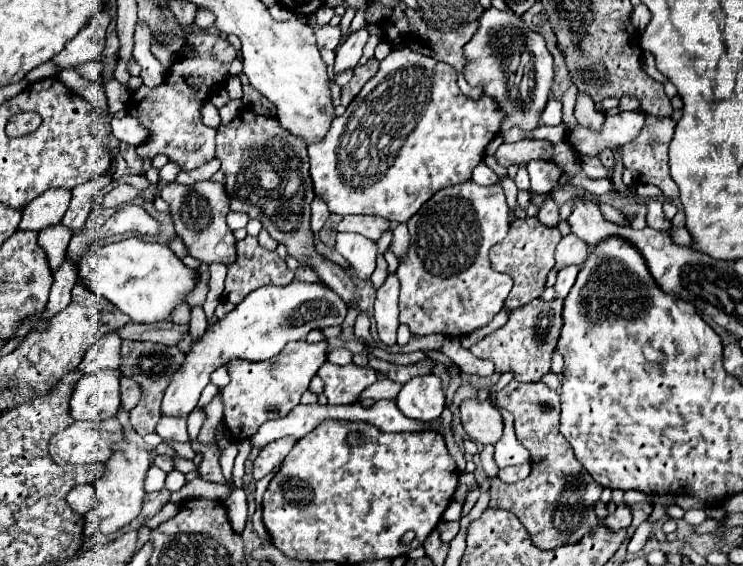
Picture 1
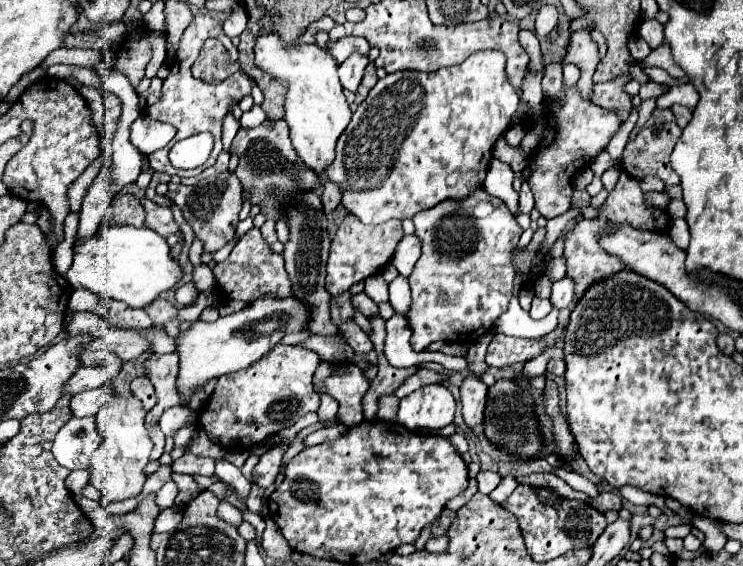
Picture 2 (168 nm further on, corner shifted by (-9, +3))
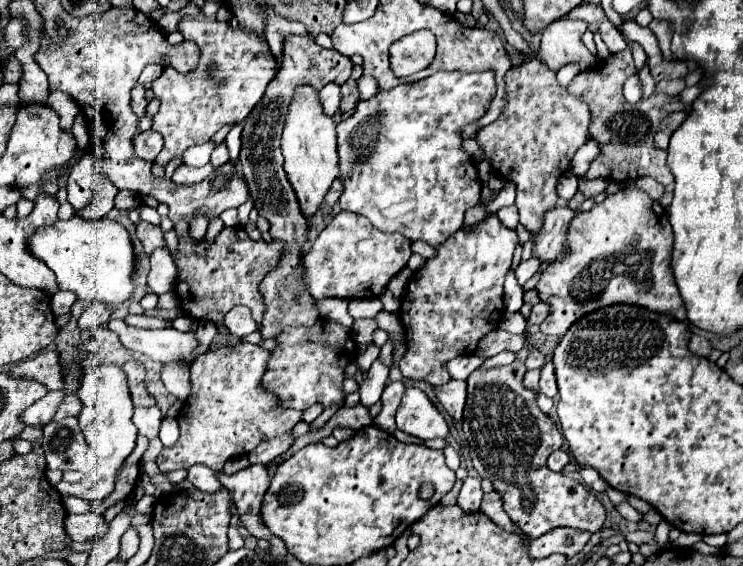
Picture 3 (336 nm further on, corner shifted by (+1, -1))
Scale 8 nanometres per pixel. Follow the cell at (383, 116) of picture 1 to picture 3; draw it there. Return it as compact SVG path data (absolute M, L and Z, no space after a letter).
M486 70L486 72L436 72L428 78L422 78L418 82L412 82L412 84L400 84L400 86L394 86L390 90L378 90L376 96L368 98L368 100L362 100L356 104L352 116L348 120L342 120L338 124L338 168L340 168L340 178L342 178L342 184L344 184L344 192L340 196L340 208L342 210L348 210L348 212L354 212L354 214L360 214L364 218L370 220L370 224L374 224L374 228L382 230L382 232L398 232L402 236L406 236L408 240L424 240L428 242L430 246L438 246L442 242L446 242L446 238L450 234L454 234L462 224L464 224L464 212L472 206L476 206L480 202L480 188L482 188L482 182L478 180L478 170L476 170L476 164L474 160L468 156L468 152L462 148L462 128L478 122L492 98L494 98L494 92L496 92L496 80L494 80L494 70Z

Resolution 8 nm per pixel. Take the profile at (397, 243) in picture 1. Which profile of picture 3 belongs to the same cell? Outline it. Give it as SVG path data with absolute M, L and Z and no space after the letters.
M406 266L404 270L402 270L402 274L398 274L398 276L394 276L394 280L390 280L390 284L388 284L388 288L392 290L392 294L400 300L402 296L404 296L404 292L406 292L406 286L408 286L408 282L410 282L410 278L412 278L412 270Z

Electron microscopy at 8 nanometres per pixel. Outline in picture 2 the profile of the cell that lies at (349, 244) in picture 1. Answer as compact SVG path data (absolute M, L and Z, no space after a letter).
M374 274L374 276L366 278L364 284L366 284L366 288L364 288L366 296L372 298L376 304L380 304L380 302L388 302L388 284L384 282L382 274Z

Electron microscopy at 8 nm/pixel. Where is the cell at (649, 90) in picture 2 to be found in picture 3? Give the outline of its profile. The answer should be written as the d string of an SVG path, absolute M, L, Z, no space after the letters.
M662 80L656 84L656 92L662 92L666 96L678 96L686 88L684 80Z

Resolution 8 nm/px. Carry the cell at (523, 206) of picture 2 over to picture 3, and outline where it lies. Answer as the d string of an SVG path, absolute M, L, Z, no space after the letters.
M504 206L496 212L496 216L502 220L506 228L516 228L518 226L518 208L516 206Z

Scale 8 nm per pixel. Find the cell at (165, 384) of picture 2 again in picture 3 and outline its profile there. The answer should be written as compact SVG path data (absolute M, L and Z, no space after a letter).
M138 434L138 440L136 440L136 448L134 448L134 452L126 458L126 464L122 464L122 468L120 468L120 474L118 474L118 482L116 482L114 492L112 492L106 500L102 500L102 502L94 502L92 512L96 512L98 516L104 516L106 508L110 508L110 506L116 504L118 500L130 496L132 488L136 486L138 474L140 474L140 464L138 464L138 462L140 462L140 458L142 458L142 454L146 452L148 446L150 446L150 440L148 440L146 436L142 436L142 434Z

